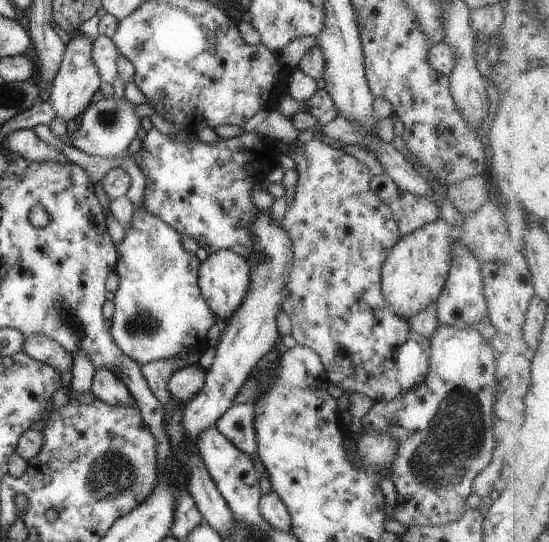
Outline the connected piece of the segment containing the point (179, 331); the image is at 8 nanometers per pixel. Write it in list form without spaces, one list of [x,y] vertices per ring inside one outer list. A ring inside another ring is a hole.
[[[135,208],[132,220],[125,226],[126,233],[118,244],[115,272],[120,286],[114,293],[114,315],[112,316],[112,339],[124,354],[141,366],[154,360],[176,358],[184,352],[203,354],[208,348],[207,334],[210,327],[220,323],[208,307],[198,284],[200,260],[195,253],[184,250],[181,236],[168,224],[148,213],[144,208]]]

